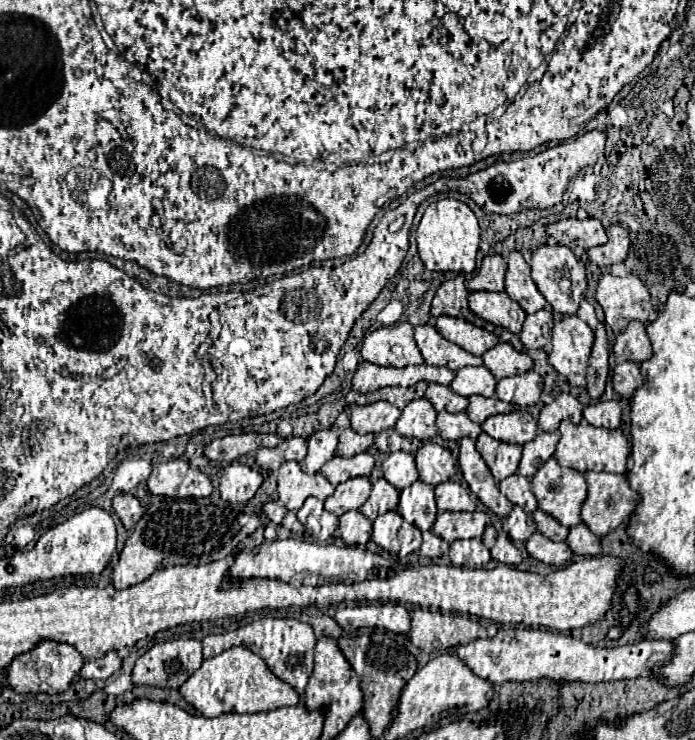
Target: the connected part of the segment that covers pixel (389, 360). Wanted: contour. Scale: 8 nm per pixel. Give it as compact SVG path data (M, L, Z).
M399 322L369 332L363 338L361 356L363 360L379 366L403 368L409 364L423 364L423 356L413 338L413 326L409 322Z

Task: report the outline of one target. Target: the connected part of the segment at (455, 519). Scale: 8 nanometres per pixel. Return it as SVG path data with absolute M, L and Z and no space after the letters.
M441 512L435 520L433 534L441 536L447 542L459 538L481 538L485 526L489 524L489 516L485 512Z

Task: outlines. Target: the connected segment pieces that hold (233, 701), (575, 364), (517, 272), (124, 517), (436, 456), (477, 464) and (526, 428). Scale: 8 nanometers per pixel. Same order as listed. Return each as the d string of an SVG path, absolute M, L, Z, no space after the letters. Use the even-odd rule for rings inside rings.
M235 646L223 654L203 660L201 668L179 688L181 696L203 716L213 718L235 710L237 714L251 714L263 710L277 710L283 706L297 706L299 694L287 682L279 680L251 650Z
M577 314L565 316L553 326L553 350L549 364L567 378L571 386L585 386L585 374L593 348L593 330Z
M517 250L509 254L509 268L505 274L505 292L509 294L509 298L519 302L519 306L527 314L533 314L547 304L545 296L539 292L539 288L531 278L529 264Z
M117 494L113 498L113 510L121 518L121 522L127 530L131 530L139 522L139 518L143 516L139 500L131 494Z
M423 442L421 450L415 456L415 462L419 470L419 480L423 480L425 484L437 486L441 482L453 480L455 476L453 454L435 442Z
M463 438L459 448L459 468L463 472L463 478L467 480L471 492L497 516L505 518L509 516L513 504L499 492L497 482L493 480L493 474L489 466L485 464L483 456L479 454L473 438Z
M513 410L507 414L495 414L481 424L481 428L495 440L507 444L527 444L537 436L537 422L529 412Z

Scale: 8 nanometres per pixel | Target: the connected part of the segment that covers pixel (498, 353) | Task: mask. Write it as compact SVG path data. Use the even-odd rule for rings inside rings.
M499 342L495 348L487 350L483 354L483 362L497 380L505 376L517 376L533 368L533 360L525 352L517 352L507 342Z

